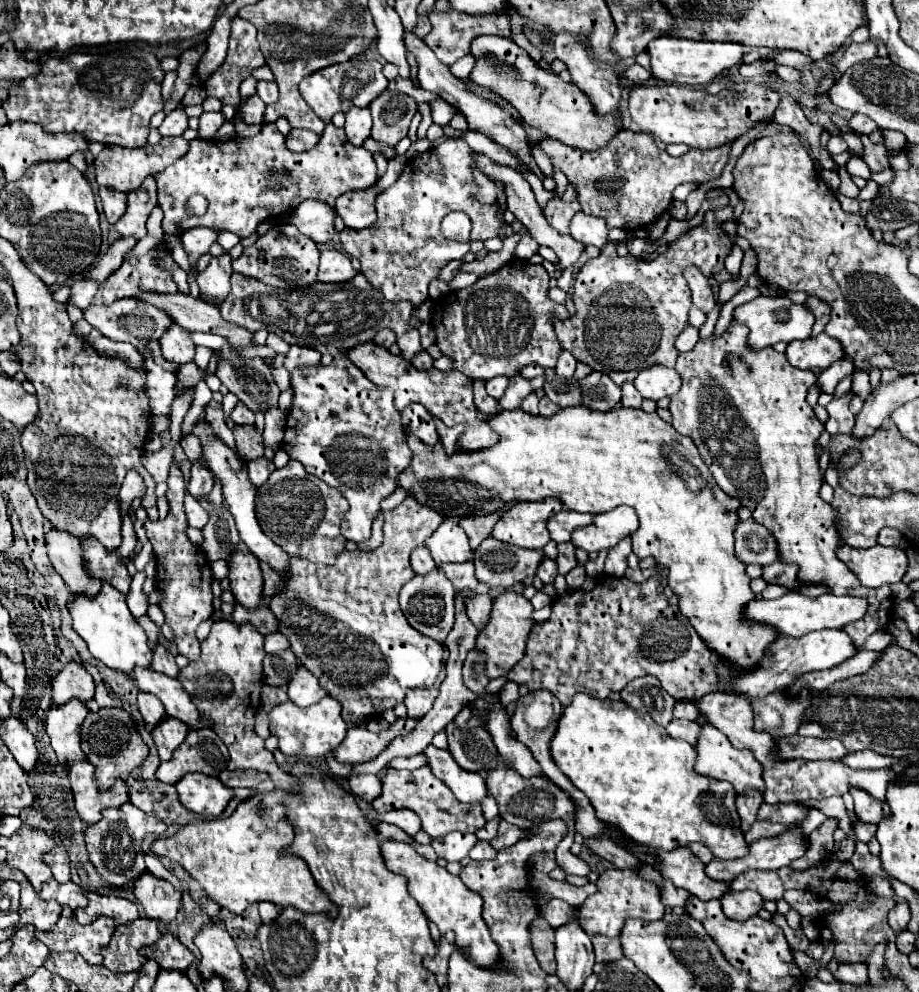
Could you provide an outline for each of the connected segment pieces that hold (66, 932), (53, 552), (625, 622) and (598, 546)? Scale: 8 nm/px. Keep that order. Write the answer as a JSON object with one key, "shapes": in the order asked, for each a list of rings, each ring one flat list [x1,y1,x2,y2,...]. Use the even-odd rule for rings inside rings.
{"shapes":[[[63,907,63,913,59,917,59,921,55,923,53,929,49,931,37,931,39,941,43,941,51,951,77,951,83,955,83,959,91,965,101,965,103,957,101,957,101,949,111,941,111,933,115,931,115,921,111,921,111,917,99,917,97,921,89,923,89,925,79,925,75,919,75,913,71,907]],[[49,529,47,531,47,551,49,551,49,559,55,571,63,577,63,581,69,585,73,595,87,593,87,597,95,597,95,593,99,593,99,585,103,585,103,579,93,577,85,569,81,541,77,541,69,533]],[[603,577,591,593,573,591,569,595,555,597,551,609,551,619,531,629,527,651,509,671,509,681,527,685,531,691,547,689,561,701,563,707,571,703,575,693,607,699,609,693,621,691,627,683,643,675,657,677,675,701,699,701,699,697,717,691,719,677,715,677,715,665,707,645,699,639,687,617,679,613,679,607,675,611,667,597,657,591,657,577,647,579,643,585,637,585,625,577]],[[621,505,615,507,613,511,595,515,591,525,575,529,571,541,575,547,585,549,587,553,603,551,615,547,621,539,629,537,637,527,639,527,637,513,631,507]]]}

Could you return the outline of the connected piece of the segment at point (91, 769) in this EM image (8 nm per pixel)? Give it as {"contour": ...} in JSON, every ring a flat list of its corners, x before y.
{"contour":[[87,759,75,761,69,769,69,781,71,781,73,797,75,797,75,809,87,825,97,823,101,817,101,811,105,807,119,807,129,801,127,787,121,779,111,789,99,791,99,787,95,785,93,773,95,773,95,765,91,765]]}

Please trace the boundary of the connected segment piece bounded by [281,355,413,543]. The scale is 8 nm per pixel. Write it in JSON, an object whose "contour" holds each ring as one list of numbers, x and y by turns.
{"contour":[[337,355,331,365,303,365,291,373,293,405,287,413,285,437,281,447,291,459,303,463,303,467,317,475,331,487,337,487,349,501,349,511,341,521,341,533,345,539,361,543,371,537,371,525,381,511,383,497,389,497,397,489,397,477,411,463,411,449,401,427,401,415,393,407,391,389,371,383,359,367,355,367,347,357]]}

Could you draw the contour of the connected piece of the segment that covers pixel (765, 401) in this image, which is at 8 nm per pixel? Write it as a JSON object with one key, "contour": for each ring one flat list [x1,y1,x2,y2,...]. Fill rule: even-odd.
{"contour":[[731,321,723,335,711,335,699,339,695,349,681,353,677,357,675,371,681,375,683,385,671,397,669,411,673,415,673,427,695,441,703,461,711,469,717,485,731,497,737,497,743,507,753,511,753,519,765,525,777,539,779,557,783,563,799,565,799,579,805,583,825,583,835,595,855,595,863,597,869,603,867,615,861,621,855,621,843,631,851,635,857,651,869,635,877,629,887,627,893,615,893,593,889,585,879,589,867,589,859,585,859,579,837,559,835,551,843,543,837,533,837,515,829,503,819,497,819,487,823,483,819,475,819,463,815,453,815,441,823,431,823,423,815,417,813,407,807,403,807,389,817,381,817,375,811,371,801,371,789,365,785,353,777,353,773,347,767,349,747,349,747,327,739,321],[723,363,729,363,731,369,725,369]]}

